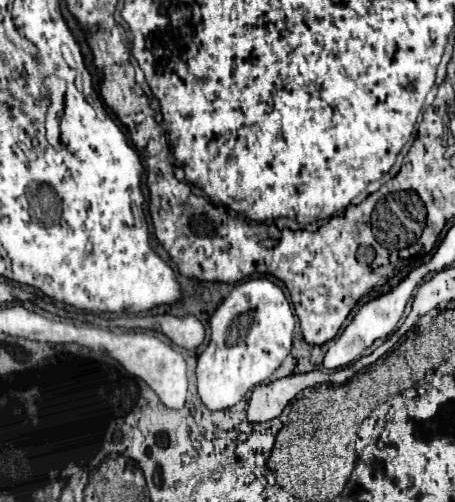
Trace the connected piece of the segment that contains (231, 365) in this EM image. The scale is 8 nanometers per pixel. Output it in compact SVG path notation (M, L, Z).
M248 279L232 289L210 317L210 343L198 357L198 393L208 409L234 407L248 389L266 381L292 351L294 313L284 291L270 279Z

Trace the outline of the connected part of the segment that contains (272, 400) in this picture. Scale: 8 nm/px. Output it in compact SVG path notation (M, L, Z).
M354 367L336 369L336 371L310 371L302 375L290 375L284 379L276 379L268 385L258 385L252 391L252 397L248 401L248 421L250 423L262 423L278 417L282 409L306 387L318 385L318 383L346 383L354 375Z

